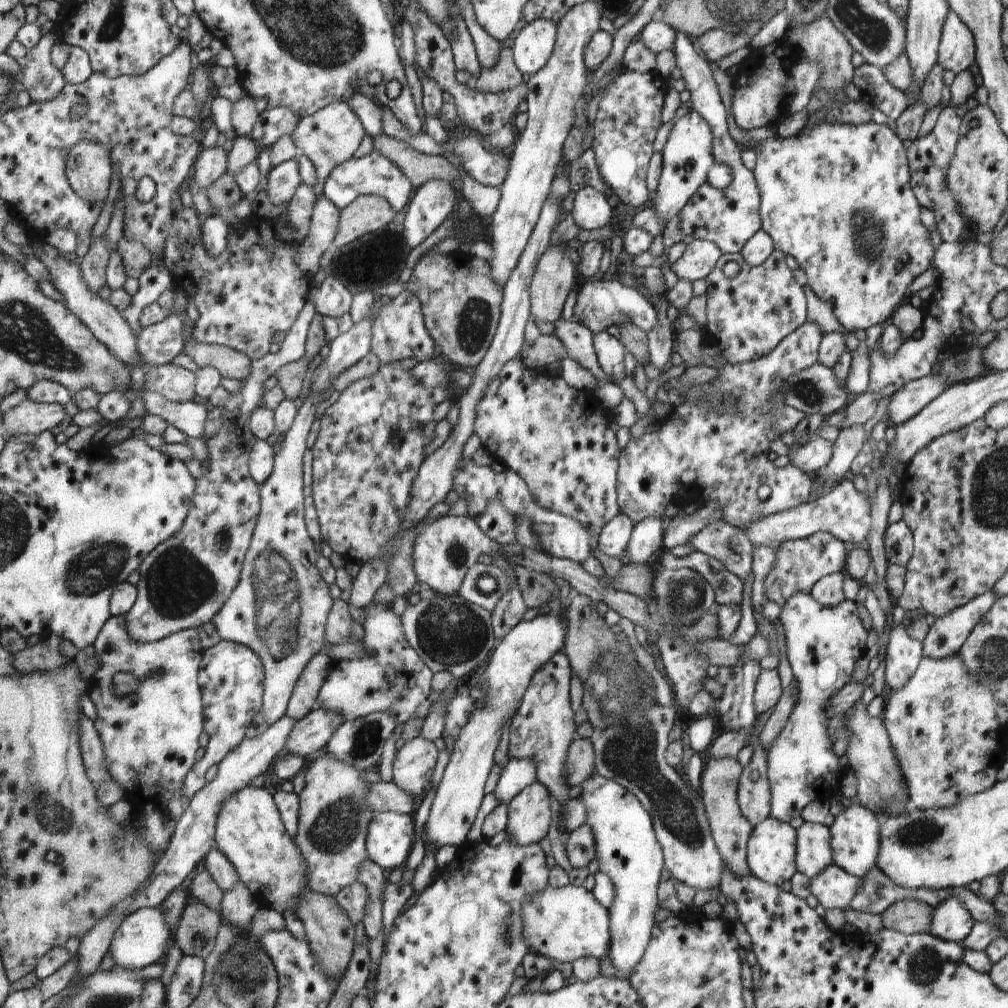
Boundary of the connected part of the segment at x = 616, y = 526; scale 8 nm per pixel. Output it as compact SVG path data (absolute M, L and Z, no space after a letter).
M618 514L600 531L598 550L606 556L620 559L626 553L628 542L631 542L630 532L633 529L631 518L625 514Z

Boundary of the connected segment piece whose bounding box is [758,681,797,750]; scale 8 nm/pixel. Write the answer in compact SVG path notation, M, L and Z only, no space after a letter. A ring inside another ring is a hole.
M791 681L790 684L784 686L783 696L779 698L775 710L772 710L770 718L766 720L762 732L758 734L758 742L764 746L764 750L768 750L772 746L772 742L784 730L784 726L786 726L788 718L790 718L790 714L792 714L795 703L797 702L797 696L794 696L794 694L797 694L796 686Z

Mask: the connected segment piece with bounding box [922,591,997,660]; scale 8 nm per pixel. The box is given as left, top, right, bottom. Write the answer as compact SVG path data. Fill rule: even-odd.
M992 591L981 594L967 605L960 606L946 617L938 618L930 626L924 643L924 658L948 658L958 654L967 642L971 631L978 622L987 614L997 598Z

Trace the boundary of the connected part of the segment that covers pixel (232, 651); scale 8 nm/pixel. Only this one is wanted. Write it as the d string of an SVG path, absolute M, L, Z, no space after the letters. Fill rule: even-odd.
M222 640L214 648L204 653L200 684L203 686L204 716L206 717L206 732L210 734L206 754L191 770L184 782L184 796L192 800L208 786L208 772L212 766L221 762L240 746L247 736L246 729L252 718L260 712L263 706L263 690L266 683L266 671L263 661L251 648L239 642Z

